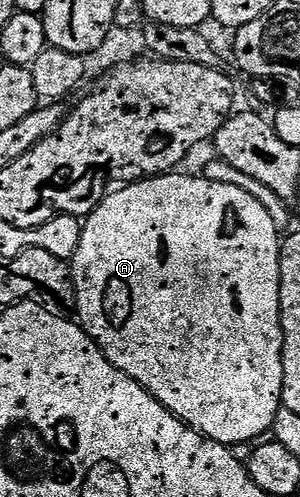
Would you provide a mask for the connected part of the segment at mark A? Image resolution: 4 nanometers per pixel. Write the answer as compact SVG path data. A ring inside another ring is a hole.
M173 171L155 177L145 177L143 181L133 181L125 184L123 187L113 188L111 192L100 200L100 206L88 214L87 217L83 218L82 224L84 230L82 231L82 243L78 243L78 251L72 256L70 262L74 287L76 288L75 316L78 318L79 324L83 325L89 335L96 340L96 346L103 351L106 359L110 359L110 363L114 363L114 367L118 367L118 371L130 375L130 379L134 379L150 395L154 395L158 399L158 403L162 403L168 408L178 420L186 422L191 429L198 430L204 437L209 437L229 447L237 447L236 445L244 445L247 441L253 440L252 442L255 442L257 439L263 438L271 430L275 415L277 415L282 406L280 399L282 395L282 347L284 346L282 323L280 322L280 242L282 235L275 229L274 222L269 212L266 211L266 207L258 199L253 197L253 195L233 185L214 183L210 179L203 177L203 175L187 177L186 174L180 172L184 171Z

